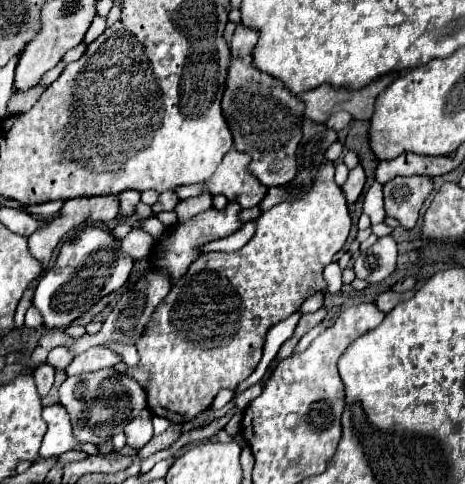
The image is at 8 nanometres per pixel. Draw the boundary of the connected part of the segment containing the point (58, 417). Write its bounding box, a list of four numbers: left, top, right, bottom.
[38,404,98,458]

